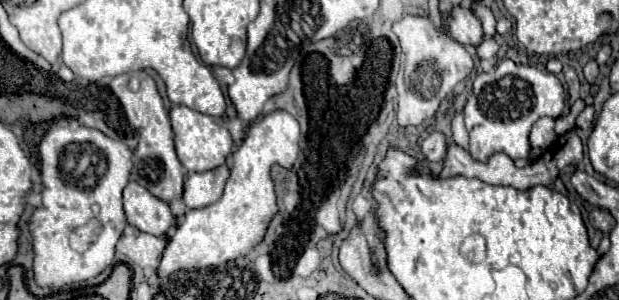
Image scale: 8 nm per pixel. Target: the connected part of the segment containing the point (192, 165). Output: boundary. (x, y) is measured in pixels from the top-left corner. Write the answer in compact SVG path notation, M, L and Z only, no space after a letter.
M173 106L171 108L171 124L175 132L175 150L181 164L189 172L207 172L227 162L227 156L233 150L233 138L227 130L227 124L219 116L207 116L187 106Z

